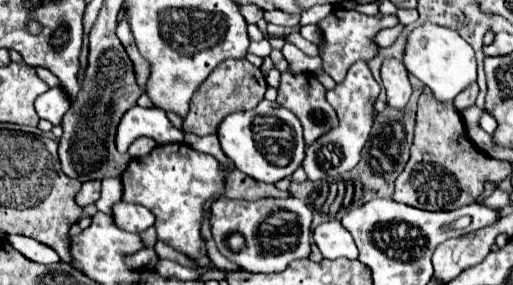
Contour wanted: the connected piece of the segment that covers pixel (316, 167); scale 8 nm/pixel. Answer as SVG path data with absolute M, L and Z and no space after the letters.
M353 63L353 67L347 71L345 81L327 93L327 101L337 111L341 125L307 147L303 169L305 169L309 181L319 181L325 177L335 177L335 175L347 173L359 163L361 149L363 149L363 145L369 137L371 125L373 125L373 105L375 105L377 95L379 95L379 85L373 79L373 75L365 63Z

